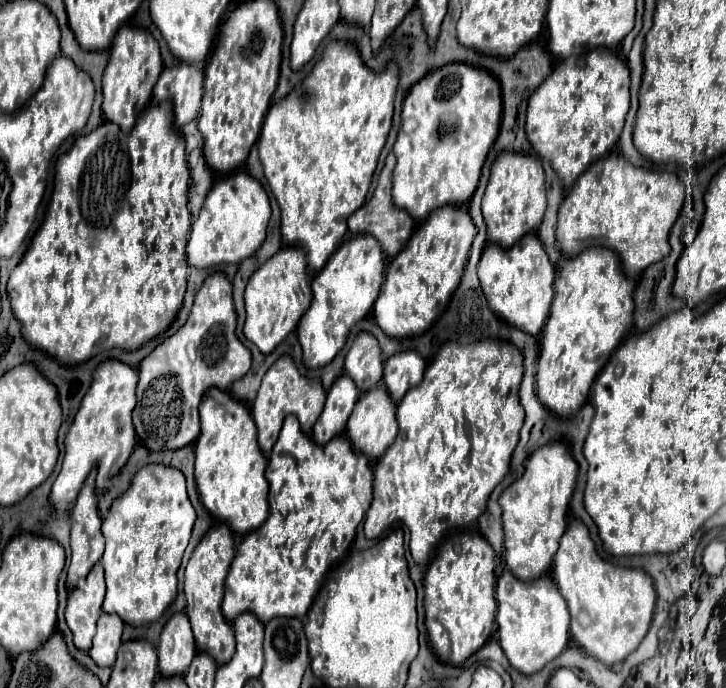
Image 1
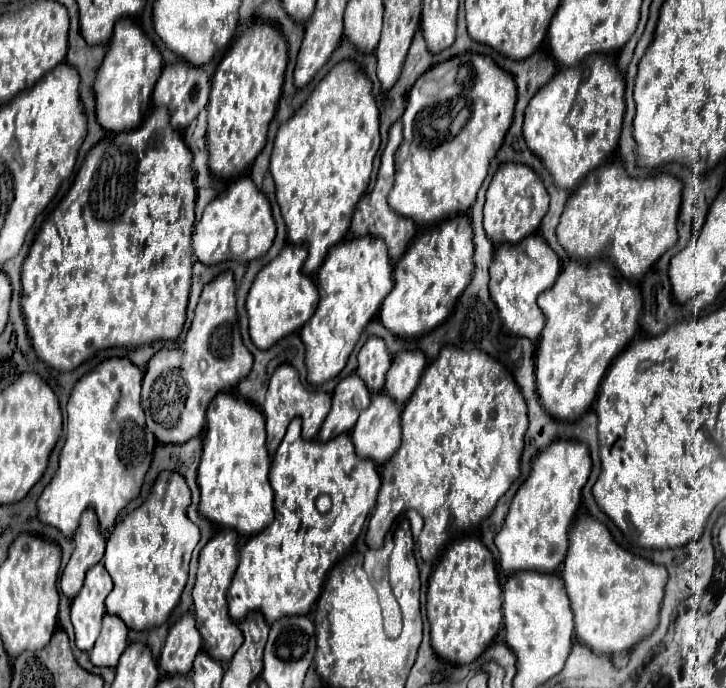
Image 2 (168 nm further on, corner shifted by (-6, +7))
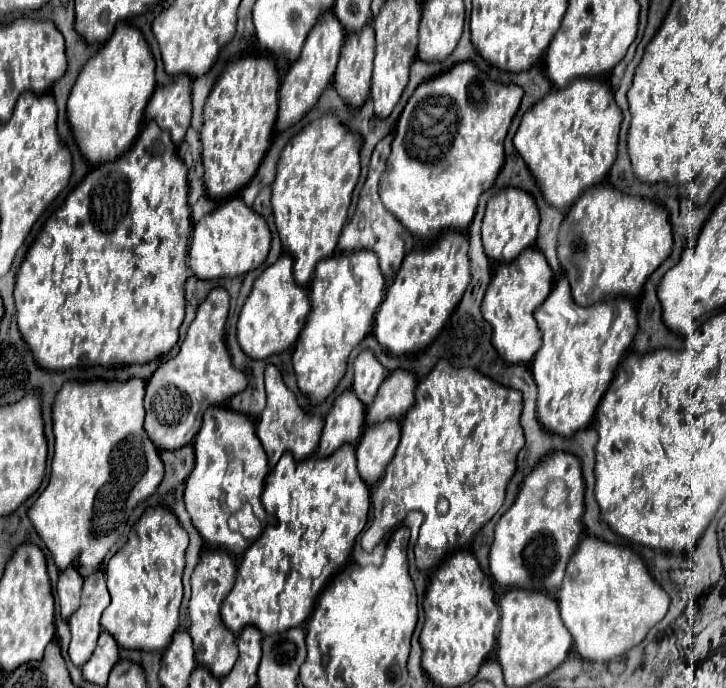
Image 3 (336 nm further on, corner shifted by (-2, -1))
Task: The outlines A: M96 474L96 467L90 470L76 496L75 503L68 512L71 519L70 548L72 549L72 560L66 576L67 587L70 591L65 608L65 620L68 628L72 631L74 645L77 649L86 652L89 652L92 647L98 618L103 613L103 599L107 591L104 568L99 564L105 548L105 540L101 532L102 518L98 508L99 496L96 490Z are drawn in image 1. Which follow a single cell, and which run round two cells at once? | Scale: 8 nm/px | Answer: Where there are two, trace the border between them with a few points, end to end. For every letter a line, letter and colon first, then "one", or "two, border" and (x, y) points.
A: two, border (98, 564), (94, 565), (70, 589)

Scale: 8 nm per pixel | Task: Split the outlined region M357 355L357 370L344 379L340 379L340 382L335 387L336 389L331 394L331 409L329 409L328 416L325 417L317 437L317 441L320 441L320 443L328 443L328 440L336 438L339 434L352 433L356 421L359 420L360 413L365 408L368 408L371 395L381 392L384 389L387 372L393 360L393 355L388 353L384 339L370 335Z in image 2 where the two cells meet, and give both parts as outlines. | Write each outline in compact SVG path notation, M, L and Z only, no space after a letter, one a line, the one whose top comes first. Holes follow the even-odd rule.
M370 335L357 355L358 367L355 371L357 376L360 376L371 395L383 391L387 372L393 360L384 339Z
M357 373L340 379L335 388L331 394L331 409L318 433L317 441L320 443L328 443L339 434L352 433L360 413L371 401L371 392Z

